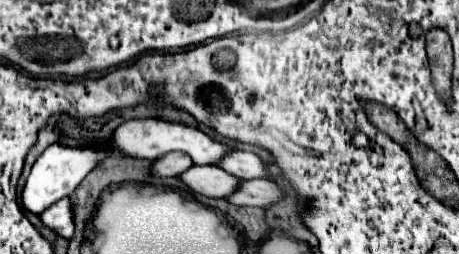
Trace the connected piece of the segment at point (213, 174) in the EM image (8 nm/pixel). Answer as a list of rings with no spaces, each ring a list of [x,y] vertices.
[[[193,165],[189,171],[185,171],[181,175],[181,179],[197,193],[207,195],[207,197],[215,197],[215,199],[227,199],[229,195],[235,193],[237,185],[241,183],[239,177],[221,171],[221,167],[217,165]]]

